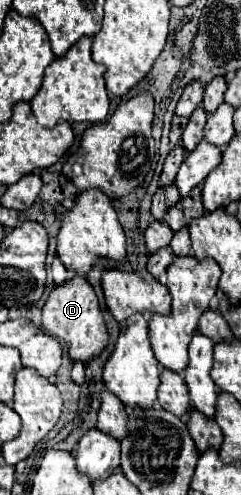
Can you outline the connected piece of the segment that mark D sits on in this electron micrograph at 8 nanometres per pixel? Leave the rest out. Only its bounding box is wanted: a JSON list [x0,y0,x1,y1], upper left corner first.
[42,276,108,364]

